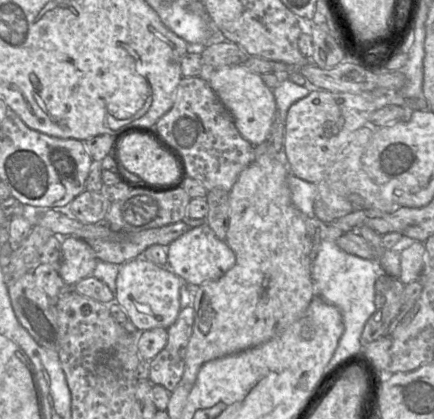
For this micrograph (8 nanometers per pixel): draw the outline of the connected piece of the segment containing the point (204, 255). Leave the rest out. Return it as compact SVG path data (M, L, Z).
M207 223L191 228L167 247L168 268L186 284L201 285L221 278L236 262L234 252L226 241L217 238Z

